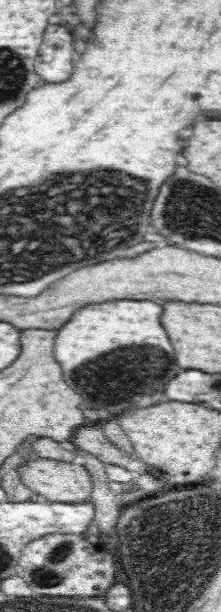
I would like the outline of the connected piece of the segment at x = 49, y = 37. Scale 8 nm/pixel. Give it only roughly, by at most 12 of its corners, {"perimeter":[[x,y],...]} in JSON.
{"perimeter":[[48,25],[36,53],[36,73],[60,81],[72,59],[70,35]]}

